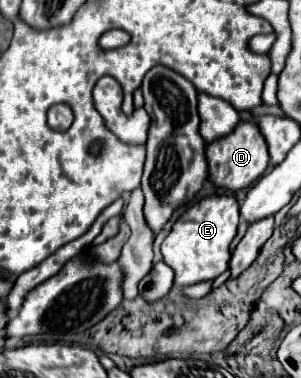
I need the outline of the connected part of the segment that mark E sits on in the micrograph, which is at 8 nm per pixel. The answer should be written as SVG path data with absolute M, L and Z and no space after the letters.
M217 195L205 197L193 207L189 207L179 221L175 221L171 233L161 245L163 261L175 271L175 283L181 287L197 285L203 281L213 281L227 271L229 265L229 247L237 235L239 225L239 205L235 197Z

